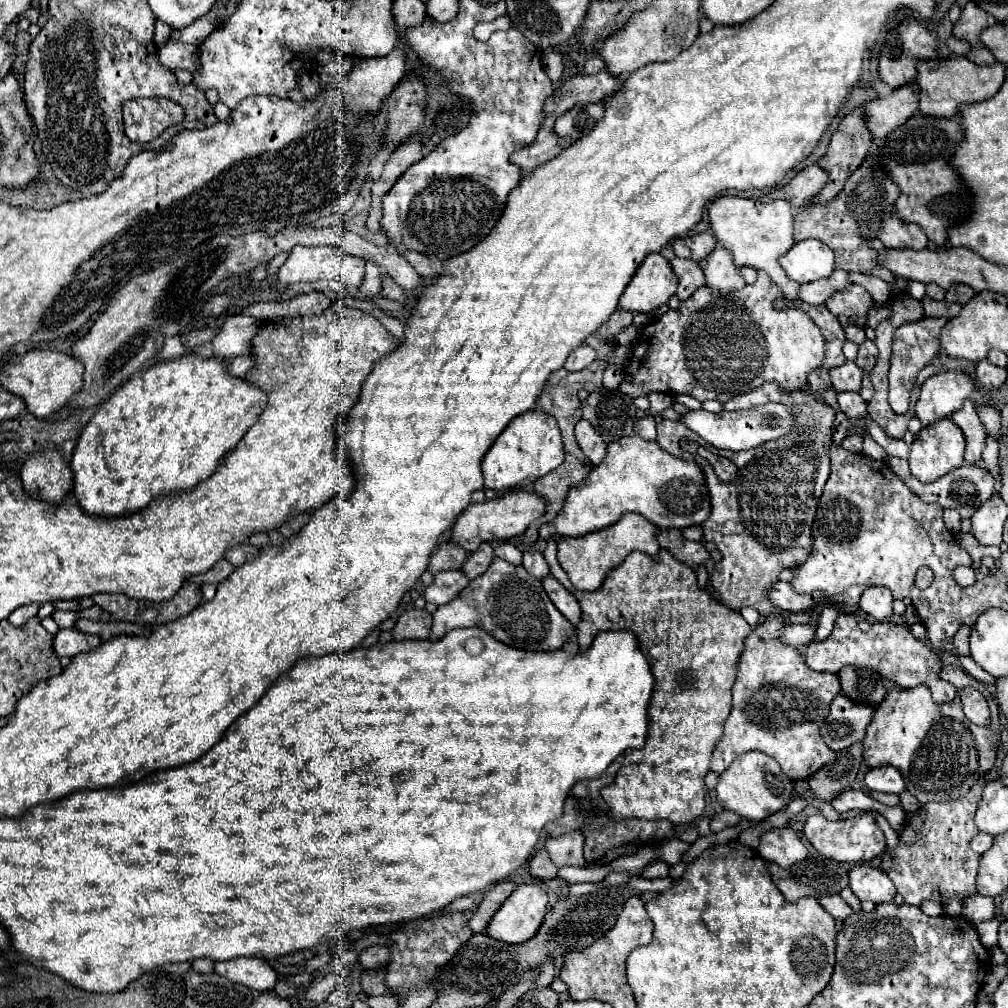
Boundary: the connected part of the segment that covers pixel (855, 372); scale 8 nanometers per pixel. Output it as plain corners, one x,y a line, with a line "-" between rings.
846,361
840,367
834,367
830,371
830,379
834,389
840,391
852,391
852,393
860,393
860,381
862,381
862,369
854,363
854,361

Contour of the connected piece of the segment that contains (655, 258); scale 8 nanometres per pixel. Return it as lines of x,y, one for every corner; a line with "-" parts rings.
650,253
622,293
620,307
626,311
648,313
668,303
668,299
676,293
676,287
678,279
672,271
670,261
660,253

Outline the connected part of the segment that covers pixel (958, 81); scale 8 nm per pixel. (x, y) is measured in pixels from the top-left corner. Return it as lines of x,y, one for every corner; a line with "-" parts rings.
952,57
938,63
920,63
916,83
920,85
920,111
934,117
956,117
962,105
994,97
1006,79
1006,65
976,65
966,57

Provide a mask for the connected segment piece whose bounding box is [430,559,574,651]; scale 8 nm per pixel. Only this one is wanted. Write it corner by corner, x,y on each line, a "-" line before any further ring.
494,559
484,575
470,581
468,587
456,595
450,603
436,609
430,639
436,641
456,627
480,627
494,639
528,651
550,651
560,649
572,635
572,623
556,611
548,599
542,583
532,577
522,565
508,565
506,561

